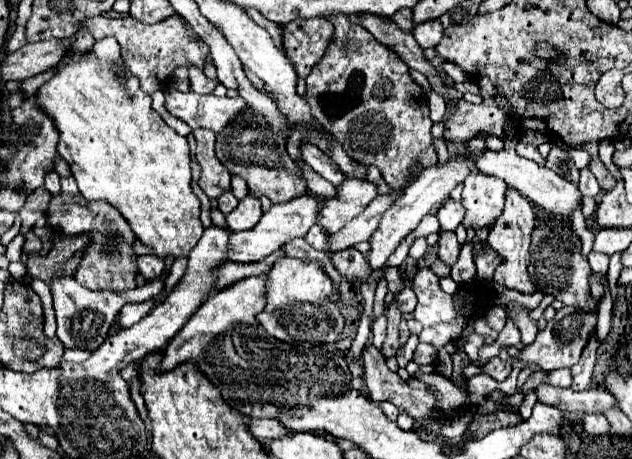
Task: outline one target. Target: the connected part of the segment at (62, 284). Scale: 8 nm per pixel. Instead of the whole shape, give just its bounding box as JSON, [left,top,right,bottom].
[50,276,164,352]

